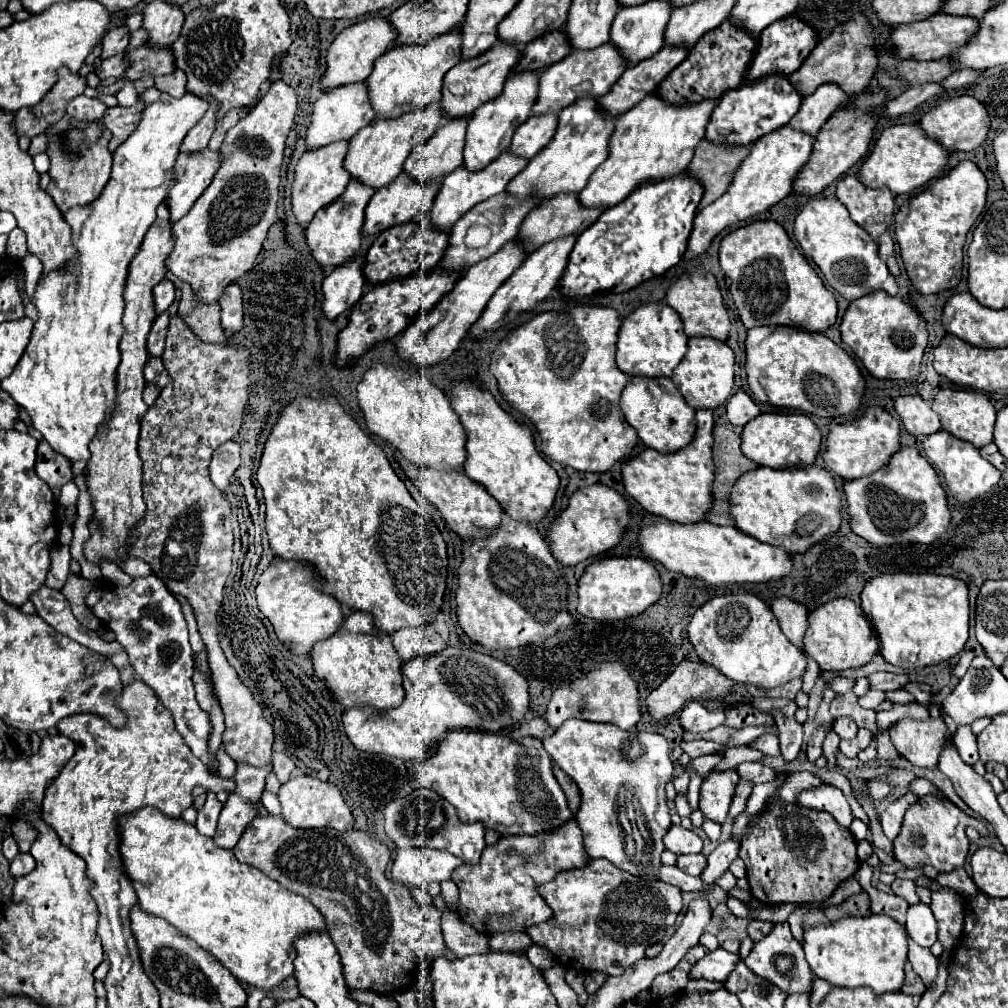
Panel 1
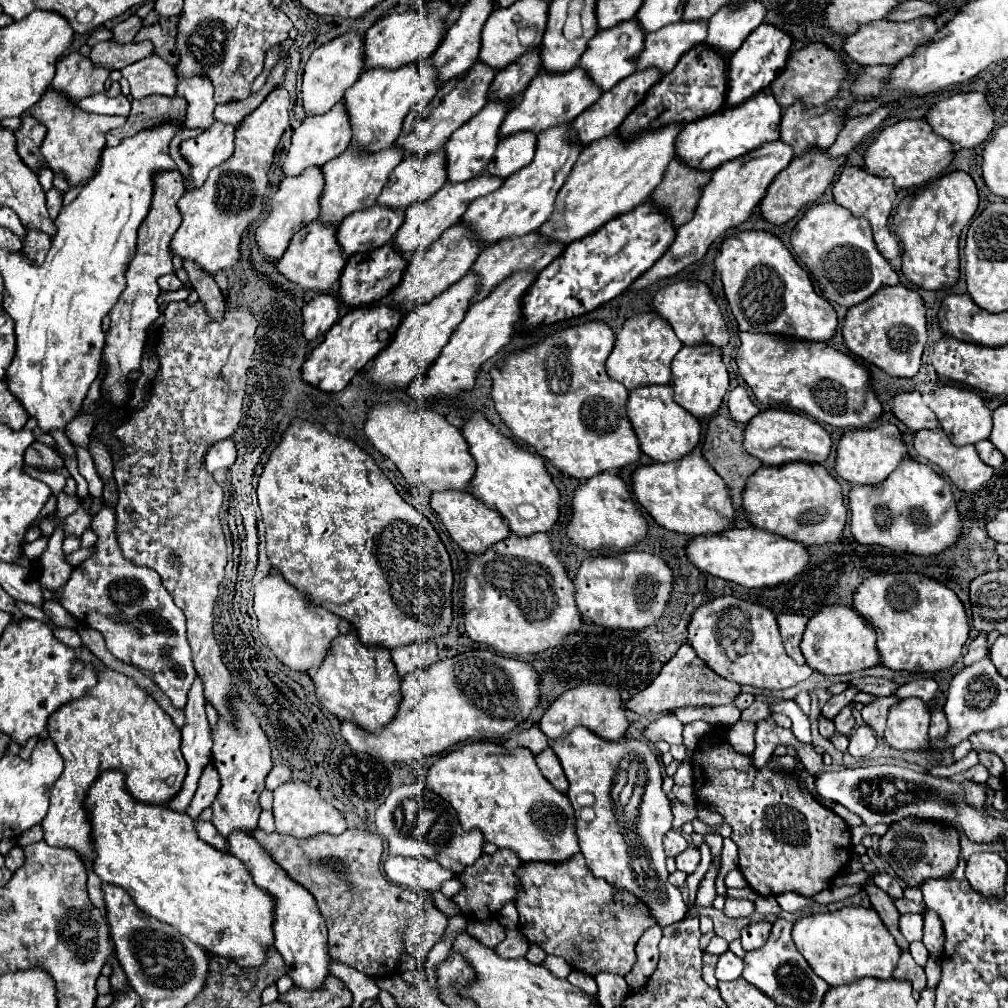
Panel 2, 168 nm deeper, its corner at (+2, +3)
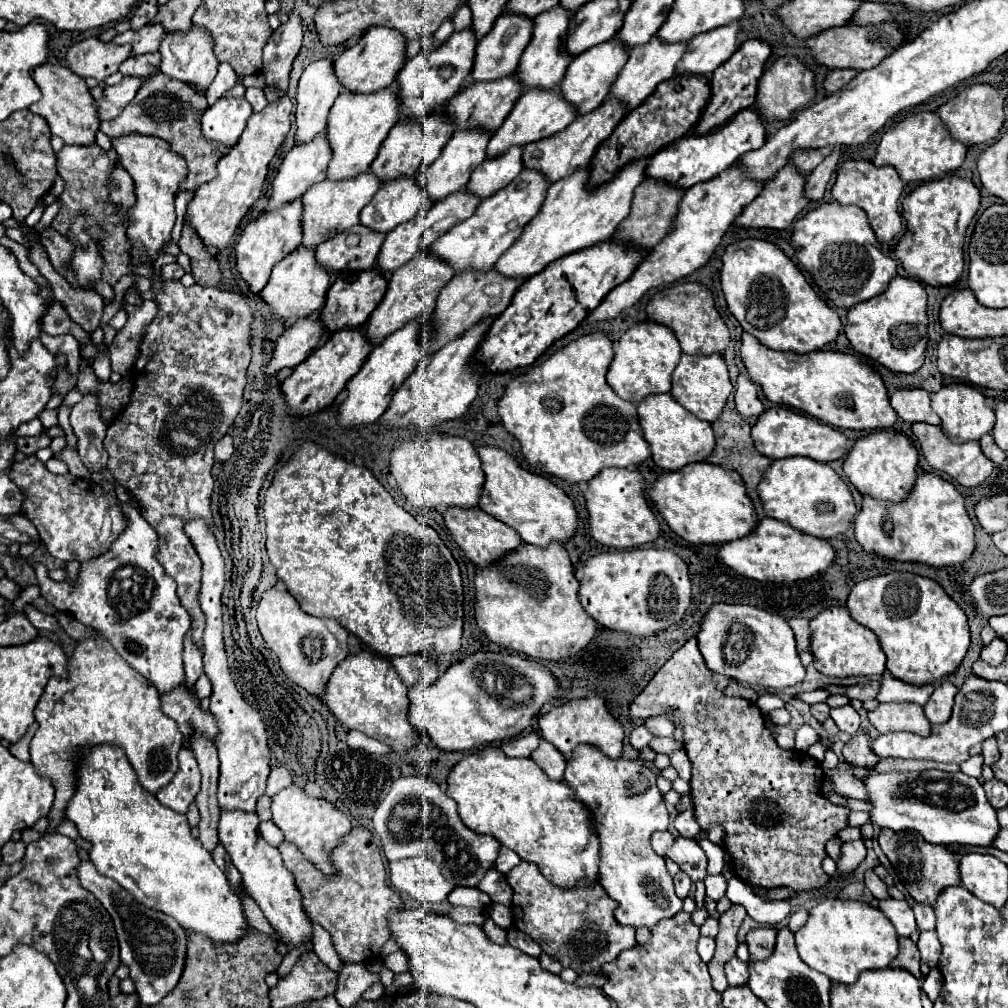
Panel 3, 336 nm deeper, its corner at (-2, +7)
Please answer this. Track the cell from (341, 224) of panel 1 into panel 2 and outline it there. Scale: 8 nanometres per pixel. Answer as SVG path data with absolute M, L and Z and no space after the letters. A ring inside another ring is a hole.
M314 220L310 224L310 228L296 232L296 236L290 240L290 246L286 248L284 256L278 260L276 270L282 276L286 276L290 282L300 286L304 292L316 292L316 294L332 292L336 288L342 268L346 264L346 258L342 256L340 246L336 246L334 238L336 238L336 228L324 228L324 224L320 224L320 220Z

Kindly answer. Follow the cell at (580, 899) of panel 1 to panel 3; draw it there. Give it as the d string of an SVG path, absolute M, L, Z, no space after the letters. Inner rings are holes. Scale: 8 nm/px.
M524 860L508 872L506 880L514 890L514 926L536 940L546 954L558 958L564 968L572 968L578 974L600 972L602 966L616 960L622 950L636 946L636 928L616 924L616 902L606 896L598 880L592 884L582 880L572 890L554 888L554 884L546 880L536 864ZM576 930L584 934L584 940L576 940Z

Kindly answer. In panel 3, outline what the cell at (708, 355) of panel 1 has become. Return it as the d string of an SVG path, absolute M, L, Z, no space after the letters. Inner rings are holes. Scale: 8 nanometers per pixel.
M682 354L674 374L672 374L672 390L670 394L686 408L690 410L692 414L696 414L700 420L706 420L706 422L714 422L728 396L732 394L732 382L728 378L728 366L726 366L726 360L722 354Z

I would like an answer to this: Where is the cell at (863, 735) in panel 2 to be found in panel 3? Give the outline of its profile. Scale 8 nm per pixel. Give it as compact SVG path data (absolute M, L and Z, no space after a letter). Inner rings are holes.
M858 732L844 746L844 758L850 766L866 766L872 768L880 758L872 752L872 740L868 732Z

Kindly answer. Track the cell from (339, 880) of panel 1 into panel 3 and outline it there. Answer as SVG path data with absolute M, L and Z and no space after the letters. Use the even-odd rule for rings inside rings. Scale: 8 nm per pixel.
M352 828L348 836L332 850L330 862L336 868L332 876L324 876L310 860L304 860L304 854L288 844L280 844L280 854L286 868L294 874L298 888L302 888L304 908L308 916L326 928L332 936L336 952L348 964L364 964L380 958L382 946L390 940L388 912L402 910L404 902L398 892L394 892L384 880L382 854L378 850L376 838L366 828Z

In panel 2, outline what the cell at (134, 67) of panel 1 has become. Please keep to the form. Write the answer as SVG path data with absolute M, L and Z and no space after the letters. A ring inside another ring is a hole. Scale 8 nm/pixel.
M180 16L170 18L158 18L156 24L142 28L134 42L150 40L154 42L154 54L164 58L168 64L178 64L178 52L176 52L176 28L178 28Z

